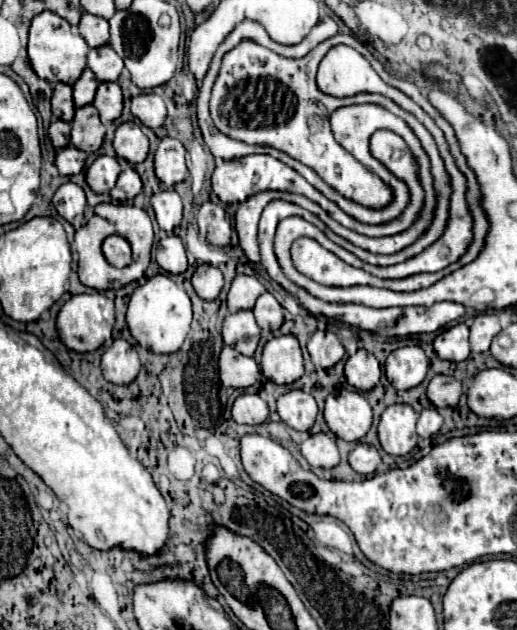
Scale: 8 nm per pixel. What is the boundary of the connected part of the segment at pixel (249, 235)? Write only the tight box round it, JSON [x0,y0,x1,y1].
[236,209,260,263]

